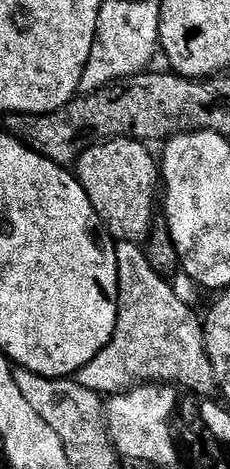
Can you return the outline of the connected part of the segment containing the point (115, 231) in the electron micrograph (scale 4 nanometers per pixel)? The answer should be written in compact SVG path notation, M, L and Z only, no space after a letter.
M112 138L109 142L100 142L97 146L86 148L82 156L74 163L76 178L86 188L86 196L90 196L90 204L94 204L94 212L98 212L100 223L105 231L116 242L143 243L151 234L154 225L152 213L158 210L158 191L162 186L162 170L158 158L151 154L149 147L135 138Z

